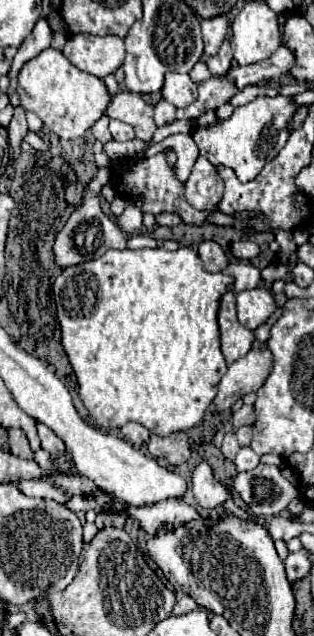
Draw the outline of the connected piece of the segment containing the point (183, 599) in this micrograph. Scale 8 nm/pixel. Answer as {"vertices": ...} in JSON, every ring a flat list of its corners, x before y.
{"vertices":[[180,595,176,605,174,605,174,615,184,615,184,613,190,613,190,611,196,611,196,609,198,609,198,605,196,605,196,601,192,597]]}

